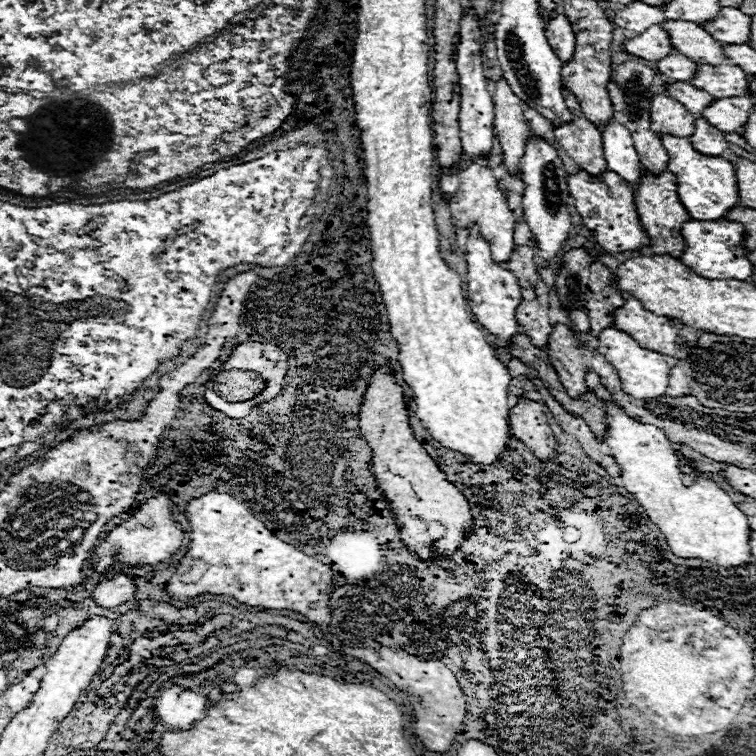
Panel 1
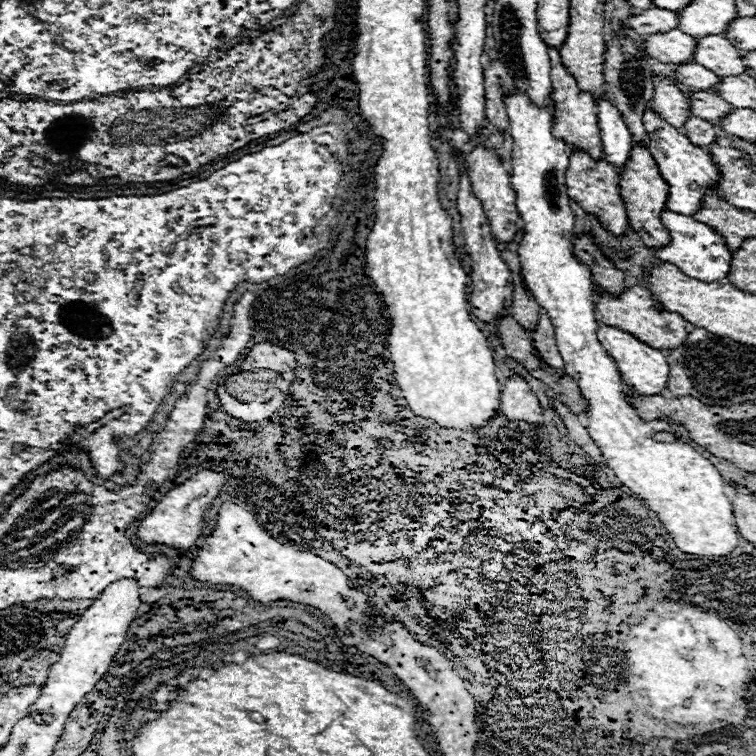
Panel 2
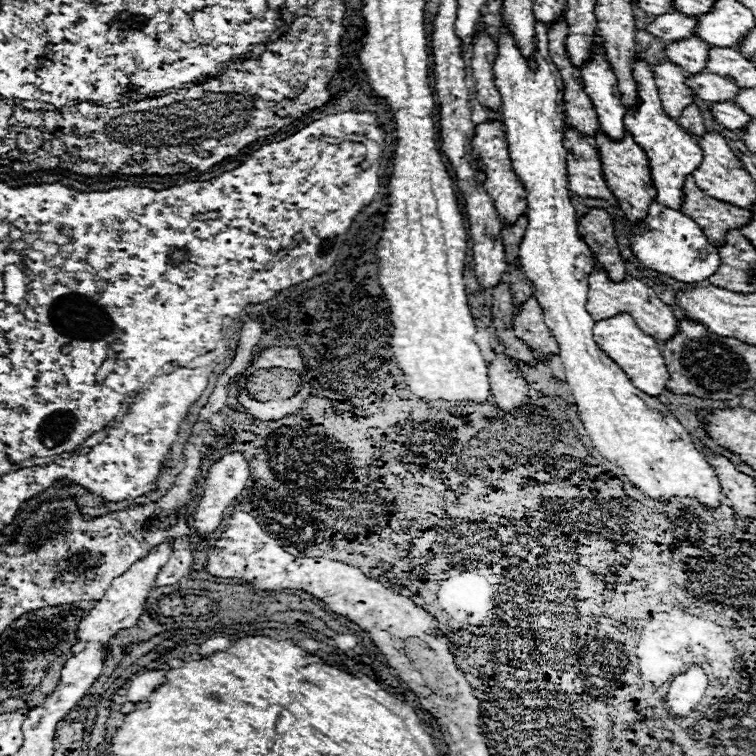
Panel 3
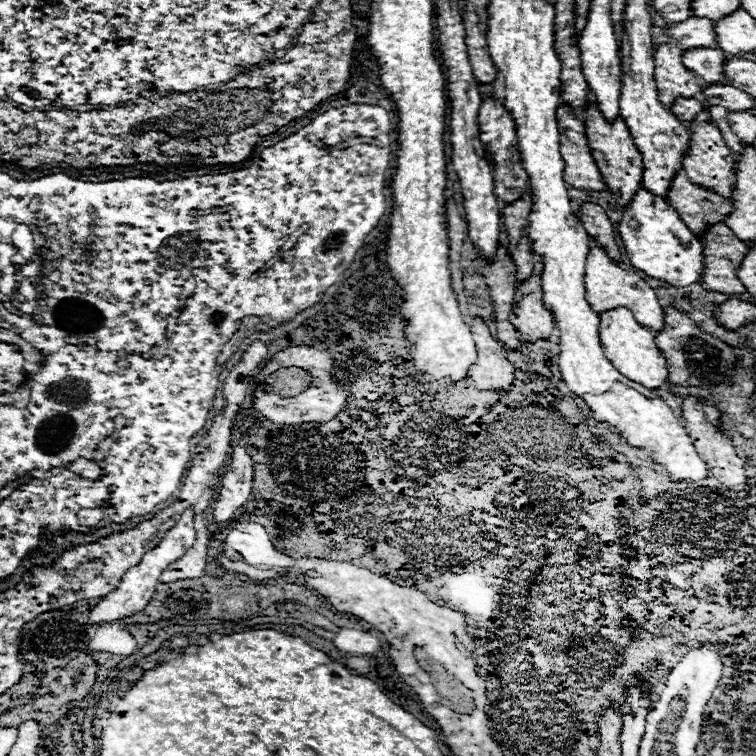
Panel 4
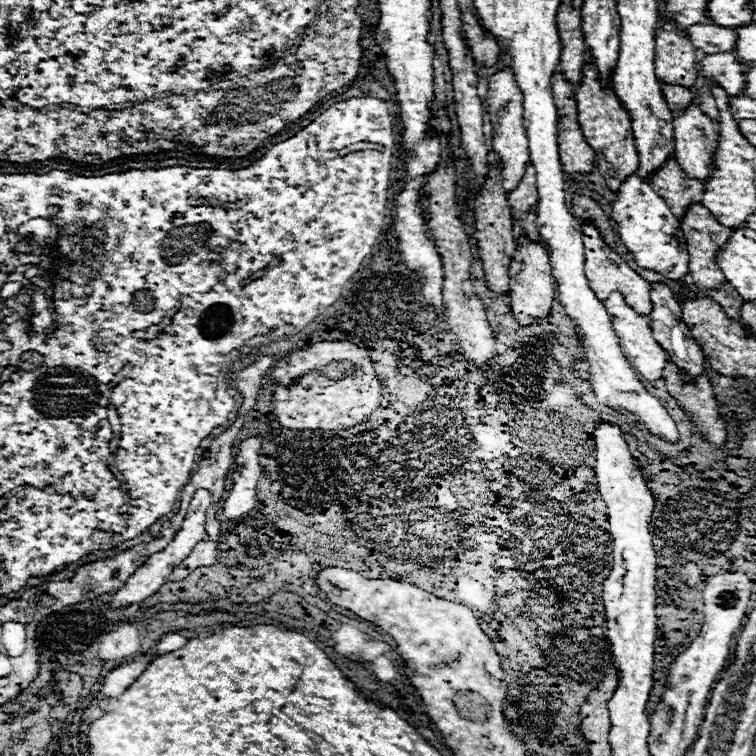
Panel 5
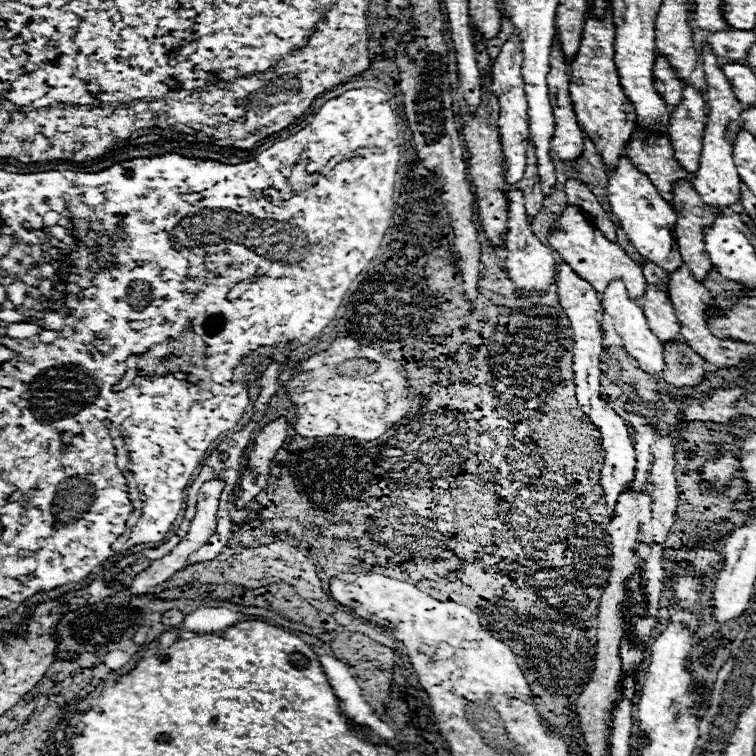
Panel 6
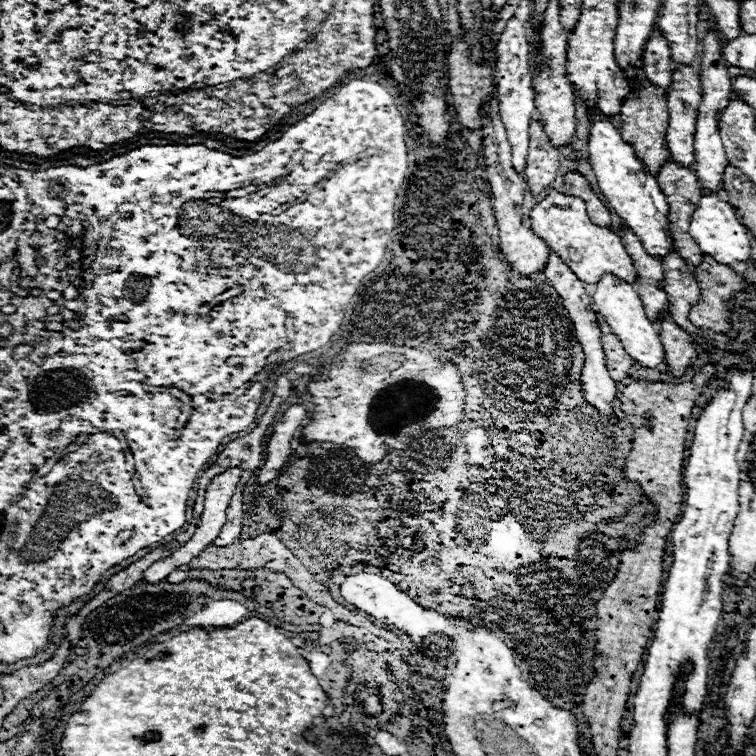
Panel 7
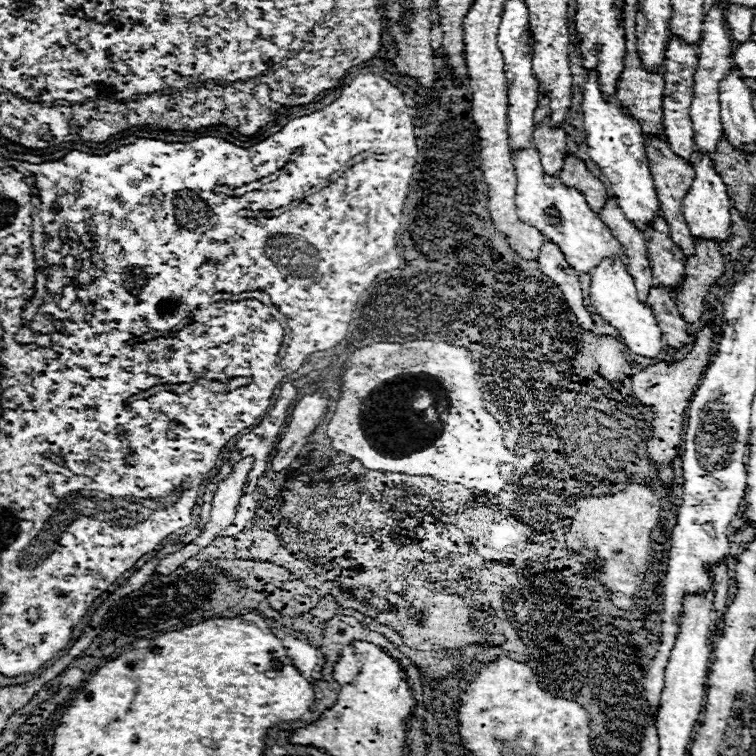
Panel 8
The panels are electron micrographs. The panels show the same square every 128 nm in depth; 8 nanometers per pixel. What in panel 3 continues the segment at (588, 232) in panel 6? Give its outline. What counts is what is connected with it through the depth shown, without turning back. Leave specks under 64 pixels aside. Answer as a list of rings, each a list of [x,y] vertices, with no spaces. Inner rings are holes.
[[[596,266],[588,278],[588,312],[596,322],[616,316],[620,312],[628,312],[628,314],[632,314],[636,324],[644,332],[648,332],[652,338],[656,338],[658,342],[670,340],[678,326],[678,320],[676,320],[672,308],[668,304],[664,304],[650,286],[646,286],[642,280],[632,278],[632,276],[626,276],[622,282],[612,282],[608,278],[606,270],[600,266]]]

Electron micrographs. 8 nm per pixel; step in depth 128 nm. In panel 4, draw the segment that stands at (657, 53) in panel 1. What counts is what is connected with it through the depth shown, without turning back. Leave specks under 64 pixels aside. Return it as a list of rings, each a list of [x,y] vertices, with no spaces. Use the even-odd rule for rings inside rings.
[[[720,48],[686,50],[682,60],[684,60],[684,66],[692,68],[704,82],[708,84],[726,82],[726,74],[724,74],[726,54]]]

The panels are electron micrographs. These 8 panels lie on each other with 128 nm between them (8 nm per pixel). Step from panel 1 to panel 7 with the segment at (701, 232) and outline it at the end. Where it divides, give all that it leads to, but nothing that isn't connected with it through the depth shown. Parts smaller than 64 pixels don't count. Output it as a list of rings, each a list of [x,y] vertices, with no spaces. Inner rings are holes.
[[[594,110],[590,114],[588,152],[590,152],[590,164],[598,178],[600,190],[608,198],[610,208],[622,218],[622,224],[626,224],[628,228],[634,230],[634,234],[642,240],[642,244],[650,256],[668,254],[672,250],[668,202],[666,202],[662,190],[658,188],[656,178],[638,160],[632,144],[624,142],[620,130],[598,110]]]

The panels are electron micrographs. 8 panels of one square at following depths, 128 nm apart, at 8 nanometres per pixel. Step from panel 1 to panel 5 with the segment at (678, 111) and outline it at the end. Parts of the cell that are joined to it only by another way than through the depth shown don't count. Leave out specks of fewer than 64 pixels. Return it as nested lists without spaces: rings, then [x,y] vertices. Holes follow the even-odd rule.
[[[674,20],[668,22],[660,22],[658,24],[658,32],[656,32],[656,76],[666,84],[678,84],[684,88],[690,88],[696,78],[698,78],[698,70],[696,70],[696,48],[692,46],[692,42],[688,40],[686,34],[678,32],[678,26]]]

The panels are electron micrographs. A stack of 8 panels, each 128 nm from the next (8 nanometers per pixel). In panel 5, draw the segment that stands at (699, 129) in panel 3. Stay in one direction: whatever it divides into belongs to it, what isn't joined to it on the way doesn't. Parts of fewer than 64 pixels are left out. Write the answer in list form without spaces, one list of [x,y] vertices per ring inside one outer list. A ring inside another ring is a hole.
[[[660,84],[662,92],[664,92],[664,100],[668,100],[668,108],[672,108],[672,112],[682,112],[690,102],[692,102],[692,90],[678,86],[678,84]]]

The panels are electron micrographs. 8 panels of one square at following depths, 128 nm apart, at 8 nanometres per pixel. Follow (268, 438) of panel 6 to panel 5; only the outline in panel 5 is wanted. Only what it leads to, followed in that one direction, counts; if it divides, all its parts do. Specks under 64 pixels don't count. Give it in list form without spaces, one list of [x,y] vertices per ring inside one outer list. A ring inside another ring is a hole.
[[[262,436],[248,438],[240,444],[238,456],[236,456],[236,472],[232,470],[234,486],[228,492],[228,498],[224,500],[222,514],[226,518],[238,518],[252,510],[256,502],[256,486],[262,474],[260,466],[260,448],[262,448]]]

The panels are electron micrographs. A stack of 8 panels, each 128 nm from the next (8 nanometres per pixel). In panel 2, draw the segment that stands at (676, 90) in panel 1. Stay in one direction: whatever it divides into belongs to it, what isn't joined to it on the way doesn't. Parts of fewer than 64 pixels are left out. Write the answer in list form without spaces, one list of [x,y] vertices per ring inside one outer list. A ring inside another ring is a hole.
[[[702,90],[692,92],[690,102],[692,102],[692,116],[700,116],[710,122],[718,122],[720,118],[724,118],[724,114],[732,112],[732,104],[728,104],[724,98],[712,92],[702,92]]]

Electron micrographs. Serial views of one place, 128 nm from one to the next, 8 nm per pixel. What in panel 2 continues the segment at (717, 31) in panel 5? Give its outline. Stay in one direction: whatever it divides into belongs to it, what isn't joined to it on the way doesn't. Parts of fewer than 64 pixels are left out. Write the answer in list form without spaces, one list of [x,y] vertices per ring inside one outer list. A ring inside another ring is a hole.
[[[664,8],[644,10],[642,14],[632,16],[628,20],[628,26],[644,36],[648,36],[652,32],[668,32],[672,28],[678,28],[678,24],[680,24],[678,14],[672,10],[664,10]]]

